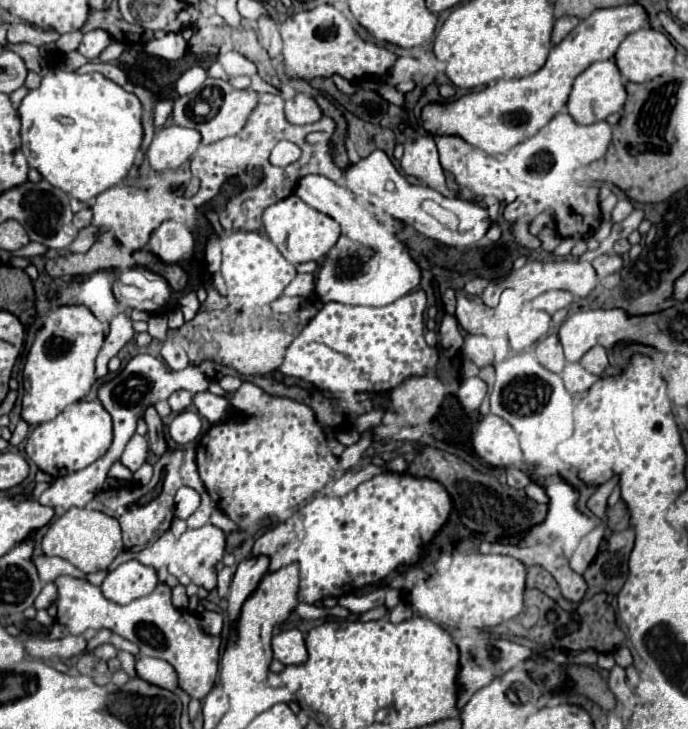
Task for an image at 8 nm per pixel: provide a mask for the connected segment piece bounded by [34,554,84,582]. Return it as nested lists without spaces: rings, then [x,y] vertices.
[[[38,556],[34,558],[34,566],[42,578],[42,582],[54,582],[58,576],[74,576],[74,578],[84,578],[84,572],[80,572],[78,568],[74,568],[70,562],[62,560],[62,558],[50,558],[50,556]]]

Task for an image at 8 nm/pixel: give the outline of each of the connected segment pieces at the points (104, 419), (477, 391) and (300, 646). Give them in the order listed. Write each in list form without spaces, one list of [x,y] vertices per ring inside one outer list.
[[[80,400],[60,412],[54,420],[38,424],[32,428],[30,436],[26,438],[26,454],[28,458],[46,474],[60,478],[70,472],[82,470],[102,458],[112,442],[112,418],[100,402],[86,402]]]
[[[474,376],[474,378],[468,378],[468,380],[464,380],[464,382],[460,384],[458,400],[460,400],[460,404],[464,406],[464,410],[472,412],[472,410],[478,410],[478,408],[480,408],[486,392],[488,392],[486,382]]]
[[[282,630],[272,636],[272,652],[274,658],[282,664],[302,664],[306,660],[304,636],[300,630]]]

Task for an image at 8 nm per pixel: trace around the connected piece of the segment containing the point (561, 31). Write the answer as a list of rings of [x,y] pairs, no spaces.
[[[562,16],[562,18],[558,18],[556,20],[556,24],[554,24],[554,32],[552,32],[552,42],[554,44],[558,44],[576,24],[578,24],[580,20],[578,18],[574,18],[574,16]]]

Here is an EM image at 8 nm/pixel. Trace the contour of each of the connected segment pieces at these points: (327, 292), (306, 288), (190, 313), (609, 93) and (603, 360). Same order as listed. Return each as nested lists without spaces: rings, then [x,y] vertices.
[[[308,174],[298,180],[294,194],[302,198],[308,206],[334,218],[342,226],[338,242],[318,264],[316,294],[322,294],[322,302],[386,306],[420,286],[420,268],[410,258],[404,244],[394,238],[382,224],[372,220],[370,214],[356,204],[348,188],[338,186],[326,176]]]
[[[296,274],[296,278],[286,286],[284,296],[308,296],[314,290],[314,274]]]
[[[196,292],[186,294],[184,298],[180,298],[178,304],[180,304],[182,314],[184,314],[186,320],[192,320],[192,318],[198,314],[198,310],[200,310],[200,302],[198,302],[198,298],[196,298]]]
[[[604,60],[604,62],[594,62],[588,66],[576,80],[566,104],[568,114],[578,122],[578,124],[594,124],[606,120],[610,114],[616,114],[626,102],[626,90],[620,80],[620,72],[614,62]]]
[[[594,346],[594,348],[590,348],[590,350],[582,356],[580,364],[582,364],[588,372],[600,376],[600,374],[606,370],[606,366],[608,366],[606,348],[604,348],[604,346]]]

